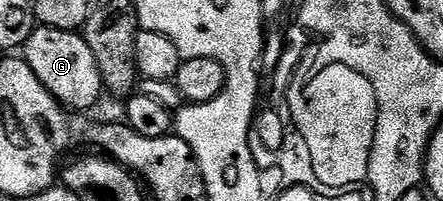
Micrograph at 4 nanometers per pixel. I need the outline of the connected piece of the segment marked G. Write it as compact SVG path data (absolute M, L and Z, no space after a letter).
M36 25L29 40L22 46L21 54L29 68L33 68L37 80L41 80L47 91L68 111L94 111L99 106L105 94L103 77L97 68L97 59L93 57L93 48L89 48L82 33Z

